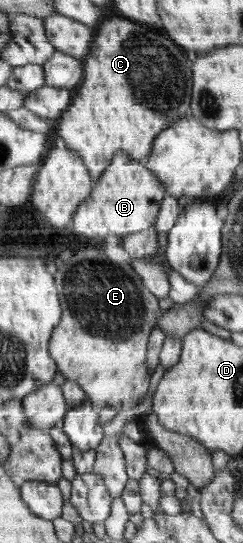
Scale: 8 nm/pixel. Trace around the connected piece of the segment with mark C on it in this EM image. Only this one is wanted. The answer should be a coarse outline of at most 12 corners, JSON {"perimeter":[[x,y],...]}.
{"perimeter":[[124,16],[96,27],[58,135],[98,181],[188,117],[190,59]]}

